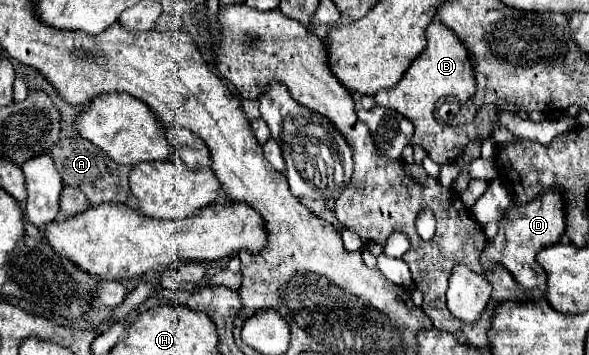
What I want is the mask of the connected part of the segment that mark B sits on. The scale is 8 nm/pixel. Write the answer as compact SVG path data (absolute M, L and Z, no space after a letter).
M431 22L425 30L425 38L427 38L425 52L421 52L419 58L411 62L403 78L393 88L377 92L375 102L379 106L401 112L401 116L411 120L415 126L411 144L421 146L427 152L427 156L441 166L445 162L453 162L463 152L469 140L479 136L489 138L491 126L487 124L487 120L483 120L483 124L477 122L477 124L463 124L463 126L445 126L433 118L435 102L445 96L445 88L459 90L459 94L475 94L476 82L473 82L475 78L473 78L473 68L471 68L467 48L463 48L459 38L455 38L455 34L447 26L443 26L441 22Z

